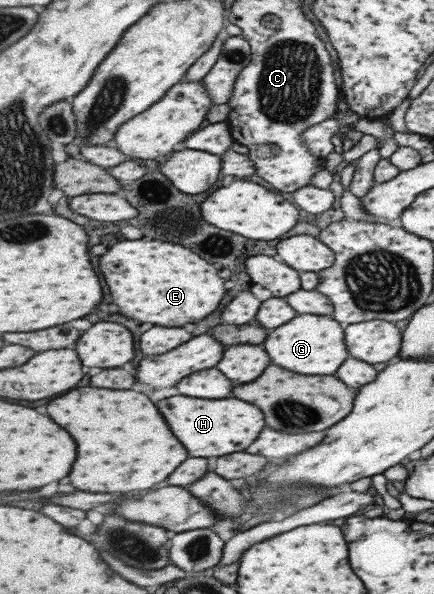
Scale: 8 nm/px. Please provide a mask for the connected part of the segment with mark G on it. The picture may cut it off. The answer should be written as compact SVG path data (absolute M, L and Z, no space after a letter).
M307 313L305 315L295 316L293 321L289 321L287 325L275 329L265 345L267 351L271 353L273 363L301 373L301 375L335 375L337 369L349 359L349 351L345 345L345 331L341 327L342 323L335 321L325 315L317 315Z

